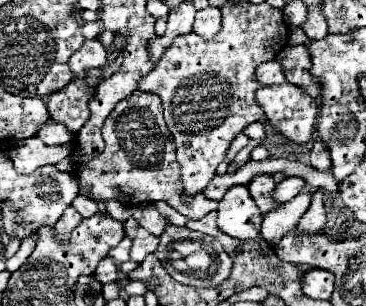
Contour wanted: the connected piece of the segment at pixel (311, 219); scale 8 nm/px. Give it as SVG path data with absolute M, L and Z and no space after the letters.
M319 192L313 194L313 200L311 200L311 210L307 210L299 224L297 224L297 230L301 234L321 234L323 228L325 228L325 222L327 222L327 216L325 216L325 206L323 206L323 196Z

